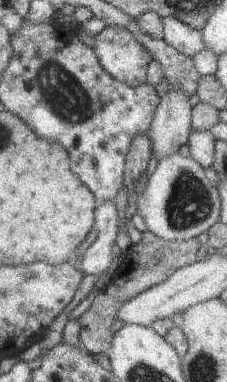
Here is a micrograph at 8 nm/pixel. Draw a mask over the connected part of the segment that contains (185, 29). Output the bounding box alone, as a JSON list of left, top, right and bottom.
[163,16,206,58]

